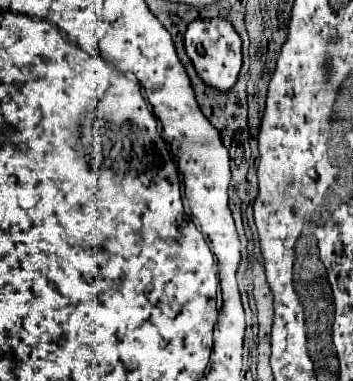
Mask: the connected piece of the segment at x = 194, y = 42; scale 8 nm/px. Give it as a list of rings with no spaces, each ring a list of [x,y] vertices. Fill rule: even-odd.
[[[224,18],[194,20],[188,24],[184,40],[186,40],[186,54],[190,56],[198,76],[204,80],[206,86],[222,92],[234,88],[242,68],[242,40],[228,20]]]

